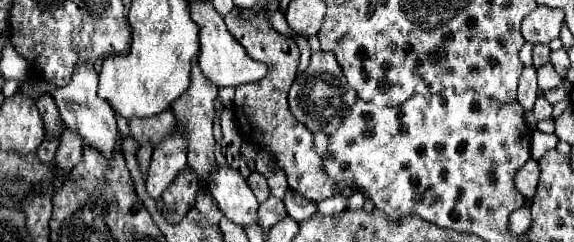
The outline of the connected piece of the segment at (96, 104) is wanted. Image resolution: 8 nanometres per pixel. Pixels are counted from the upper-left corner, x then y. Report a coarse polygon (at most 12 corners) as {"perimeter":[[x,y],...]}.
{"perimeter":[[76,67],[66,87],[25,81],[33,99],[54,97],[82,145],[110,159],[120,139],[110,103],[96,95],[98,73]]}

